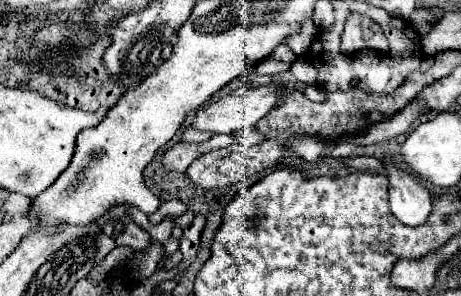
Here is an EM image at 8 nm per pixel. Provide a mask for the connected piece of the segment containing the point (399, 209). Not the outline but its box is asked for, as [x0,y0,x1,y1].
[387,164,431,228]

